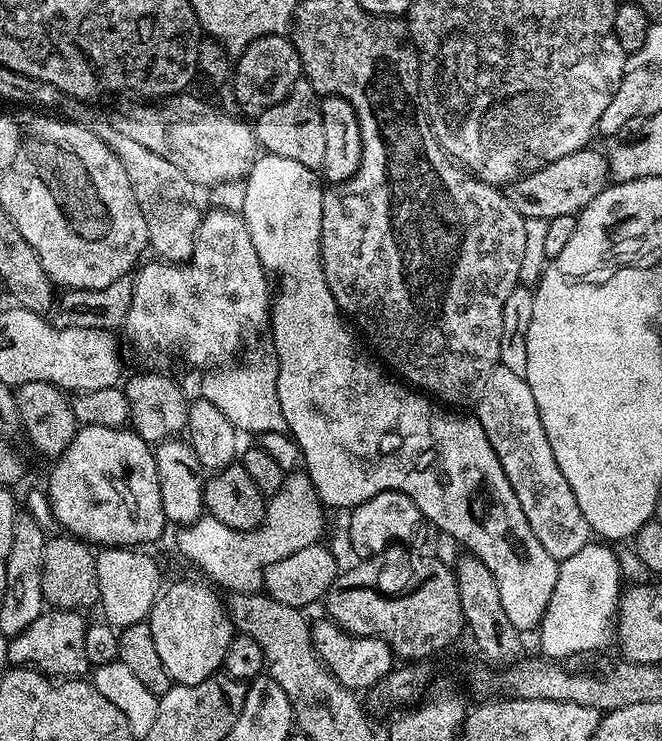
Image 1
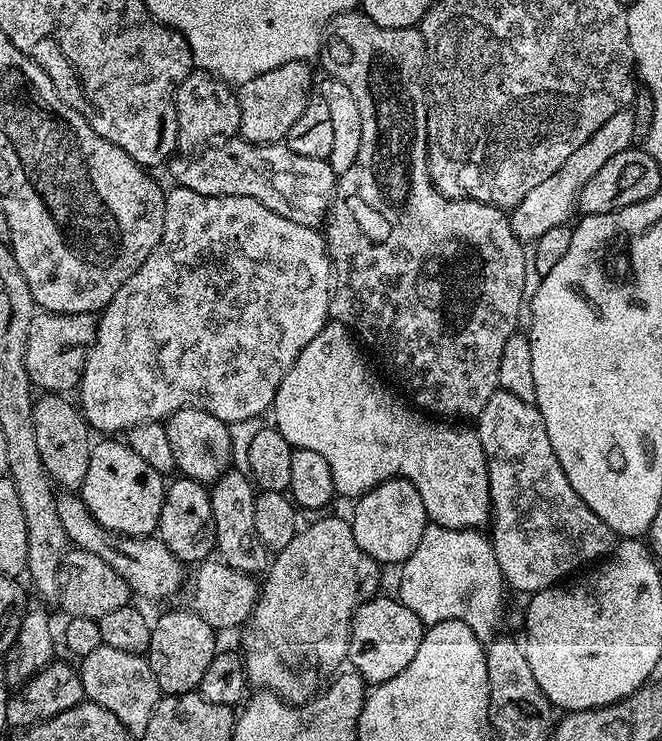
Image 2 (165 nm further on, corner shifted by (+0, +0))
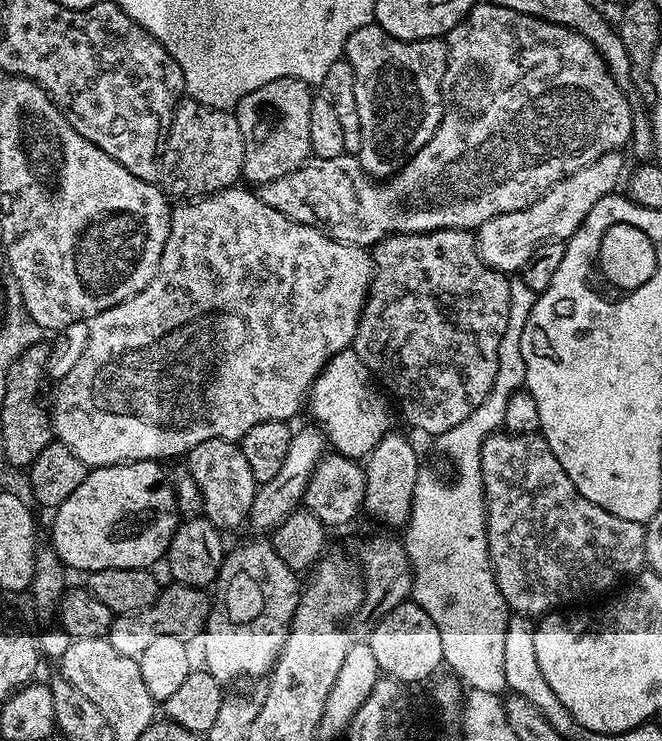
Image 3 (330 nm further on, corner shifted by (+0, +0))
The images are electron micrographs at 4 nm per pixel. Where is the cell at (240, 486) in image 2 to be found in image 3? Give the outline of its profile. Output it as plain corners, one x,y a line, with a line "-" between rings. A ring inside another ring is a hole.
256,538
260,540
248,540
241,548
236,548
227,553
224,558
224,564
220,568
220,574
216,577
216,583
214,585
214,591
216,591
216,600
211,601
208,618
204,622
202,629
202,637
204,636
204,664
203,667
208,673
214,677
214,679
220,683
221,686
229,686
235,680
244,680
247,676
264,676
267,677
273,666
276,664
276,660
280,657
280,651
284,648
284,640
288,637
288,628
292,624
294,618
294,610
298,606
300,601
300,593
302,591
302,584
299,580
297,573
290,570
290,566
286,566
286,562
282,562
282,558
278,558
278,554
271,546
271,543
264,538

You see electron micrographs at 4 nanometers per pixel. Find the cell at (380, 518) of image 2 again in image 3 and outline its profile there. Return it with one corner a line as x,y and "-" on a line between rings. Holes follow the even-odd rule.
389,430
378,442
378,446
374,446
374,450
368,453
363,465
366,478
363,511
369,512
380,524
389,524
397,530
403,529
412,513
414,486
418,482
421,467
422,461
416,457
415,446
402,433

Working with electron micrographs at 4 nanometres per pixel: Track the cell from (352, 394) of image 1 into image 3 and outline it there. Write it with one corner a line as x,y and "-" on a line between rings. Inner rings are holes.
351,350
339,352
330,358
330,362
317,374
312,390
306,397
307,407
312,407
312,416
317,420
313,421
322,429
327,443
331,447
333,444
336,447
333,449
339,455
359,461
363,461
390,430
387,403
389,401
378,387
371,370

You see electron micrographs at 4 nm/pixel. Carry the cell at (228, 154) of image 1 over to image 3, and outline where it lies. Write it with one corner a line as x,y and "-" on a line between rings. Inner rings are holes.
490,2
473,3
472,9
469,10
463,18
459,20
451,30
448,31
446,37
448,46
448,65
446,66
446,74
444,75
444,90
443,97
447,107
444,109
444,116
440,120
440,125
436,133
430,138
430,142
426,142
426,146
422,146
422,150
418,150
418,154
414,154
406,161
403,168
394,175
384,179
376,179
369,176
368,172
360,164
359,159
355,155
345,154
338,158
322,158
315,162
303,164
298,170
294,170
290,174
282,174
282,178
274,178
270,182
259,185
255,189
256,197
262,202
266,202
266,206
274,206
274,210
278,210
282,214
286,214
286,218
290,218
299,224
309,224
312,228
316,228
320,232
324,232
331,240
341,240
343,244
359,244
361,246
374,246
378,241
383,240
386,236
395,236
397,232
437,232
443,228
463,228
465,230
479,230
486,222
490,222
490,218
498,218
498,214
506,214
514,210
526,210
534,202
538,202
538,198
542,198
542,194
546,194
558,182
562,182
562,178
566,178
570,174
574,174
574,170
582,170
582,166
590,166
590,162
597,160
602,154
610,154
611,152
621,151
631,141
632,138
632,110
634,107
633,101
628,101
629,97
621,90
614,82
614,78
608,73
608,67
603,58
598,54
598,50
594,50
594,46
590,42
586,42
586,38
582,34
578,34
574,30
570,30
566,26
558,26
551,24
545,20
539,20
533,16
526,14
518,14
518,10
506,10
506,6
494,6

